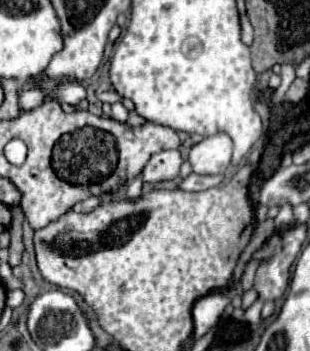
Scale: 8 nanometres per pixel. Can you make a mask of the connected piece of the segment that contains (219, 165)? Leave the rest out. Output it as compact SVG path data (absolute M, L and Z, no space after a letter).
M225 132L203 138L189 152L189 162L195 174L225 174L231 166L233 140Z

